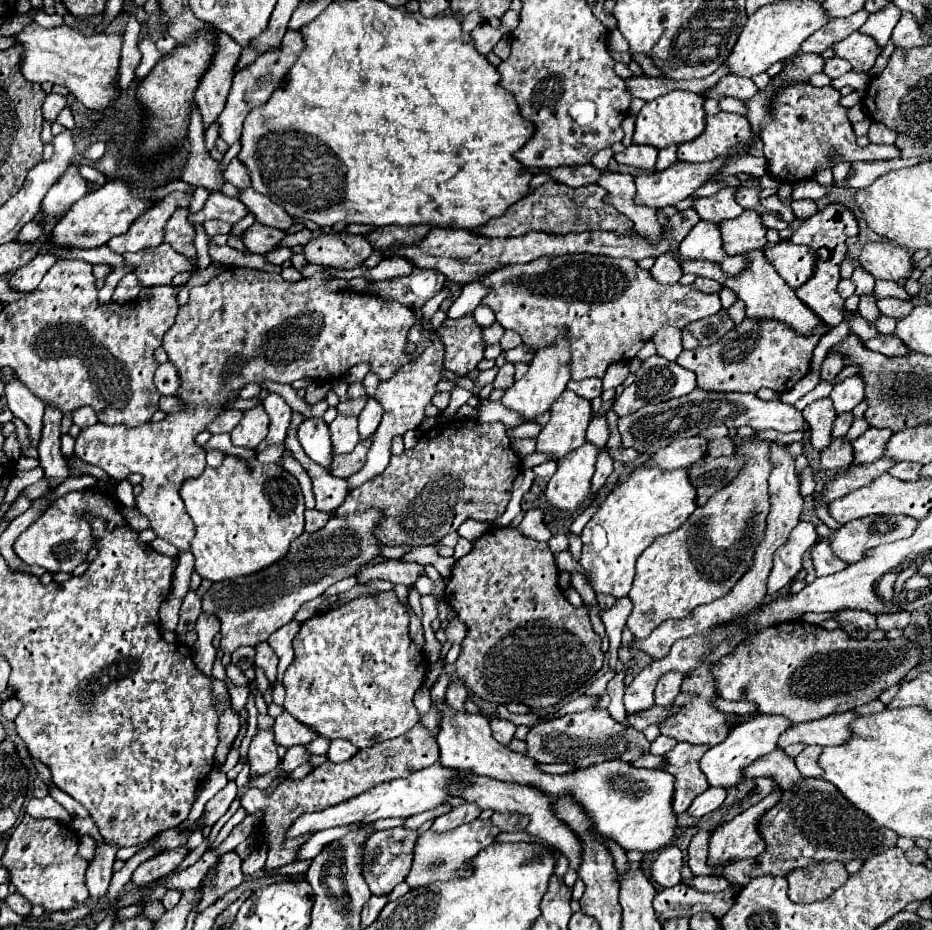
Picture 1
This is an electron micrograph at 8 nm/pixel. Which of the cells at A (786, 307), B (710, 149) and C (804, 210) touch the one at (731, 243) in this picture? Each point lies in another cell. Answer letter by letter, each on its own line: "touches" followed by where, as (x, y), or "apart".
A: touches (754, 250)
B: apart
C: apart

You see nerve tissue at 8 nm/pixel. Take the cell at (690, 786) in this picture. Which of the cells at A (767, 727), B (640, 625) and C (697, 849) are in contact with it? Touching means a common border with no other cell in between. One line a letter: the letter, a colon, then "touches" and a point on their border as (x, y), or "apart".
A: touches (702, 770)
B: apart
C: apart

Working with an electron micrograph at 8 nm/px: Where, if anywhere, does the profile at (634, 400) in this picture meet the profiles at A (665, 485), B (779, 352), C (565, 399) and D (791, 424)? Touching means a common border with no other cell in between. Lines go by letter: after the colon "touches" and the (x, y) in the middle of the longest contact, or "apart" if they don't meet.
A: apart
B: touches (689, 370)
C: apart
D: touches (659, 403)

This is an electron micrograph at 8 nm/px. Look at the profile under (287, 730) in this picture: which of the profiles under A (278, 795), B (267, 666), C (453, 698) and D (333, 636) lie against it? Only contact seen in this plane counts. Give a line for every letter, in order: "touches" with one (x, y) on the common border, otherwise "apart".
A: apart
B: apart
C: apart
D: touches (302, 722)

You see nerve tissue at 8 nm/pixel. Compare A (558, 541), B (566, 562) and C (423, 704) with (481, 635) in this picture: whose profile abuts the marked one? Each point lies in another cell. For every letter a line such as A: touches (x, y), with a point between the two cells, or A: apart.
A: touches (549, 549)
B: touches (554, 563)
C: apart

